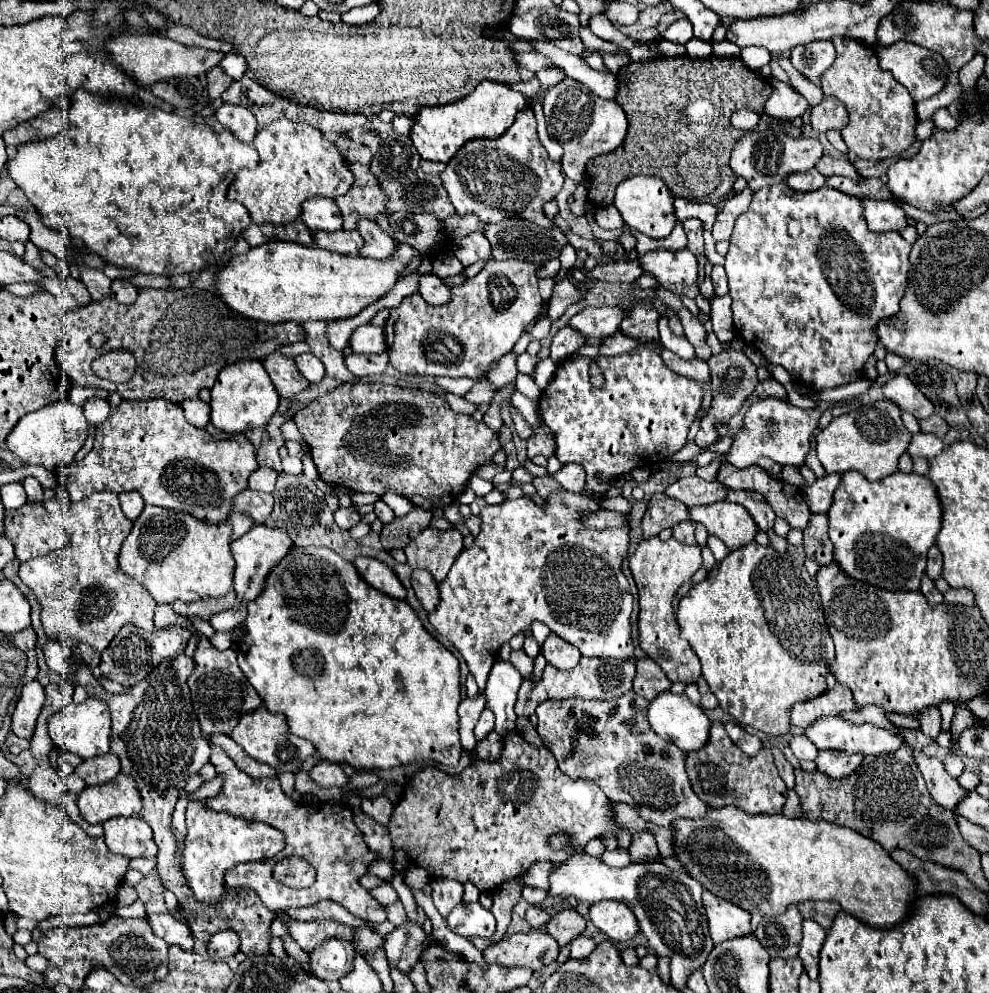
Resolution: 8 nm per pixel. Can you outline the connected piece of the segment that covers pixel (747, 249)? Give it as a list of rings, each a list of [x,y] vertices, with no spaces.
[[[785,181],[755,191],[751,207],[749,207],[747,213],[743,213],[737,219],[735,231],[733,231],[729,243],[731,243],[731,247],[729,247],[729,253],[725,255],[725,271],[727,271],[727,279],[729,279],[729,295],[733,299],[733,305],[731,305],[733,327],[743,337],[743,341],[747,345],[755,347],[769,363],[785,367],[787,373],[795,381],[801,381],[803,385],[807,385],[813,391],[841,387],[841,385],[853,383],[859,377],[863,377],[863,365],[877,345],[877,335],[875,335],[873,327],[877,325],[879,319],[897,315],[899,303],[905,295],[905,287],[907,287],[907,279],[909,279],[909,267],[911,267],[911,263],[909,263],[911,245],[895,231],[887,231],[887,233],[869,231],[865,217],[863,217],[863,211],[861,211],[861,199],[859,197],[849,197],[849,195],[829,187],[829,185],[823,185],[821,189],[817,189],[813,193],[799,193],[799,191],[793,191]]]

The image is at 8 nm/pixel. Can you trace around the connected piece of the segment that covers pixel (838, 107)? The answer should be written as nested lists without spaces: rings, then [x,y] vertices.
[[[825,97],[817,107],[811,109],[811,127],[815,131],[831,131],[843,129],[847,123],[847,111],[841,101],[835,97]]]

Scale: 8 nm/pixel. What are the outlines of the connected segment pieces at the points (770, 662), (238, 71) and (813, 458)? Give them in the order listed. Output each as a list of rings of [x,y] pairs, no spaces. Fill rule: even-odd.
[[[749,543],[731,551],[679,601],[677,623],[681,635],[699,655],[703,677],[717,695],[719,705],[741,725],[751,725],[767,735],[785,735],[789,729],[789,707],[825,691],[827,661],[833,659],[835,649],[825,625],[821,597],[803,563],[787,553],[759,543]]]
[[[235,55],[235,59],[223,59],[223,61],[221,61],[221,69],[223,69],[229,77],[233,77],[233,81],[237,81],[237,79],[243,77],[243,73],[245,73],[245,69],[247,69],[247,63],[245,63],[245,59],[243,59],[241,55]]]
[[[811,447],[811,451],[809,451],[809,455],[807,455],[807,459],[805,459],[805,465],[815,473],[815,477],[823,477],[827,471],[823,469],[823,465],[819,463],[819,459],[817,459],[817,453],[815,453],[815,447]]]

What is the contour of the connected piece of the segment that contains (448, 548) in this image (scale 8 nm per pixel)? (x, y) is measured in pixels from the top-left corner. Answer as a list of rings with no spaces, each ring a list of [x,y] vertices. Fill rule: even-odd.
[[[427,527],[415,541],[405,547],[407,563],[413,569],[429,571],[437,583],[445,579],[457,555],[463,549],[463,535],[459,529],[451,527],[447,531],[439,531]]]

